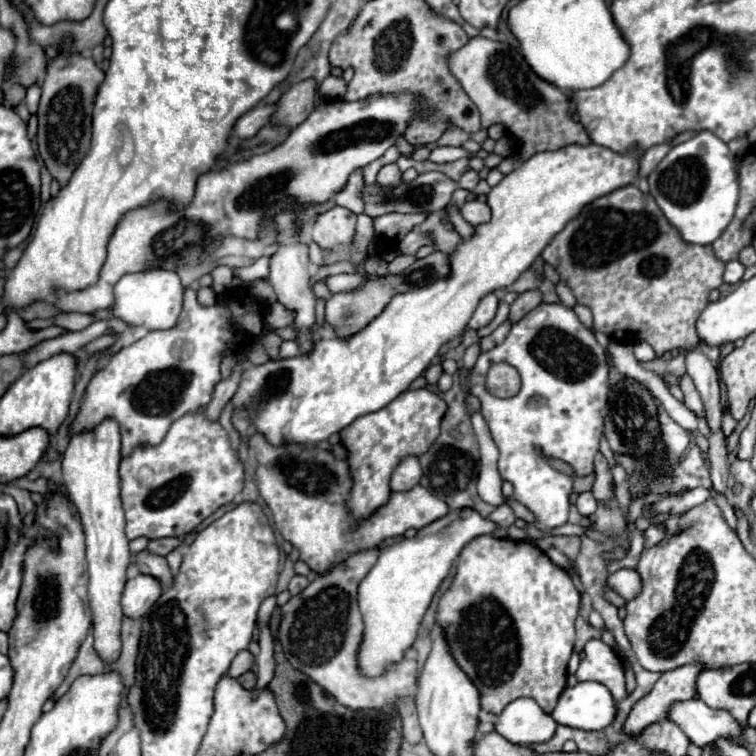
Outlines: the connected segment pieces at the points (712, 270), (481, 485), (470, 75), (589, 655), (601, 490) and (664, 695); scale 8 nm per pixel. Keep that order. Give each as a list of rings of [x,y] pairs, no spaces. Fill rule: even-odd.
[[[633,184],[587,204],[577,218],[569,220],[567,226],[555,234],[541,258],[569,284],[577,302],[591,308],[595,330],[605,332],[615,342],[647,342],[655,348],[657,356],[673,348],[681,350],[685,344],[699,344],[695,322],[709,304],[709,292],[723,284],[725,270],[725,264],[713,256],[711,246],[685,244],[681,236],[677,236],[677,230],[669,226],[653,196],[641,194]]]
[[[473,414],[471,422],[473,422],[475,434],[479,440],[479,450],[481,450],[481,472],[477,480],[477,492],[481,500],[489,502],[494,507],[505,503],[509,505],[509,498],[502,493],[503,480],[497,472],[497,446],[493,444],[493,438],[489,436],[489,428],[479,414]]]
[[[475,36],[463,48],[459,48],[457,52],[451,54],[449,70],[461,82],[463,90],[473,100],[473,104],[479,108],[479,112],[481,112],[481,126],[489,128],[493,124],[503,124],[507,128],[509,136],[513,136],[513,140],[517,142],[517,152],[519,152],[521,162],[529,160],[537,152],[559,150],[559,148],[571,146],[571,144],[585,146],[585,144],[591,142],[587,132],[585,132],[585,128],[579,122],[575,122],[571,118],[571,114],[569,114],[569,94],[559,90],[557,86],[541,80],[525,64],[521,52],[517,52],[517,48],[511,48],[507,42],[493,42],[489,38]]]
[[[589,640],[585,644],[585,660],[577,670],[577,680],[595,680],[609,688],[615,700],[623,700],[625,692],[625,676],[623,676],[623,662],[607,646],[603,640]]]
[[[597,456],[597,464],[595,464],[595,484],[593,484],[593,496],[597,498],[597,502],[607,502],[613,498],[613,476],[609,466],[605,464],[603,456]]]
[[[687,664],[661,674],[653,690],[633,706],[621,732],[627,736],[637,736],[649,724],[665,720],[675,702],[695,698],[695,678],[701,670],[703,668],[699,664]]]

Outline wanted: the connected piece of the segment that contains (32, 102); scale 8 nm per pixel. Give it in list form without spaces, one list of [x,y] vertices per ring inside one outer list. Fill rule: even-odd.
[[[33,84],[33,86],[27,90],[27,98],[25,98],[27,108],[29,108],[29,112],[31,112],[31,114],[35,114],[35,112],[37,112],[39,96],[41,96],[41,86],[39,86],[39,84]]]

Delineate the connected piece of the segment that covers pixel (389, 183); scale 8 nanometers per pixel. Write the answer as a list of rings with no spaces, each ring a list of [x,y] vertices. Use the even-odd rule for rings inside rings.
[[[387,164],[377,174],[377,184],[381,188],[395,188],[399,182],[401,182],[401,172],[399,172],[397,164]]]

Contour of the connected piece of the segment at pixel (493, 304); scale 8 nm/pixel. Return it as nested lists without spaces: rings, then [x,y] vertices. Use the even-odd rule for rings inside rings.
[[[487,294],[487,296],[479,302],[477,310],[473,312],[473,316],[471,316],[471,320],[469,320],[469,328],[479,330],[479,328],[487,326],[487,324],[493,320],[495,312],[497,312],[497,302],[499,302],[499,300],[497,300],[495,294]]]

